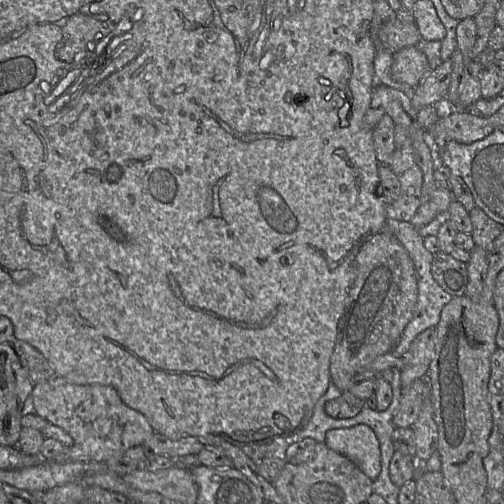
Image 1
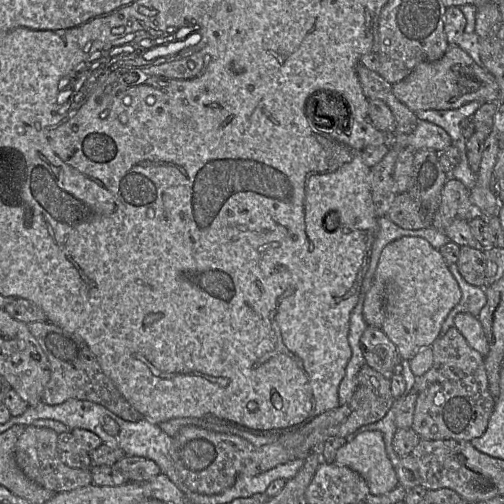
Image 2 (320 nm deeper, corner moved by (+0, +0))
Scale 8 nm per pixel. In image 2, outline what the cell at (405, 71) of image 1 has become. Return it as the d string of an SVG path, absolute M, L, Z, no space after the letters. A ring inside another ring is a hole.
M449 45L443 57L434 62L422 62L402 81L392 84L395 97L412 112L422 110L450 110L473 102L501 102L500 88L494 76L484 67L477 65L470 55L456 45Z

